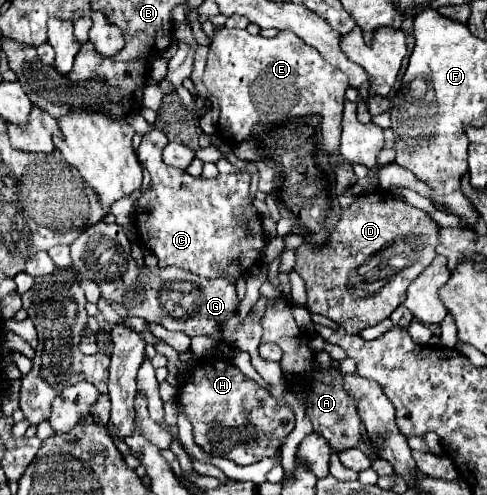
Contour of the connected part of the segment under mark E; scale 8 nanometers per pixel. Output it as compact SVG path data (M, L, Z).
M222 27L210 43L202 83L220 103L218 131L226 139L240 143L250 137L256 123L272 121L282 115L318 115L322 119L322 151L336 161L348 77L326 63L314 47L306 45L290 31L282 31L276 37L266 39L250 35L246 29Z

